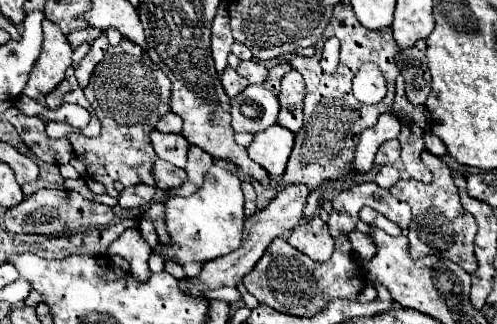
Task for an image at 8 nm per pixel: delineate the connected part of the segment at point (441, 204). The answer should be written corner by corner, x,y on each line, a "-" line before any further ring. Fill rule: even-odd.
423,152
423,160
425,160
427,168
433,172
431,184
423,184
423,182
411,178
407,182
399,180
393,188
389,188
389,192
395,198
405,200
413,210
413,220
407,228
411,256
419,258
425,254
441,254
471,274
477,268
477,260
473,254
473,238
477,234
475,216
471,216
467,210
463,210
463,206
459,202
457,186
453,184
451,174
449,174
449,166
439,156
433,156
431,152

